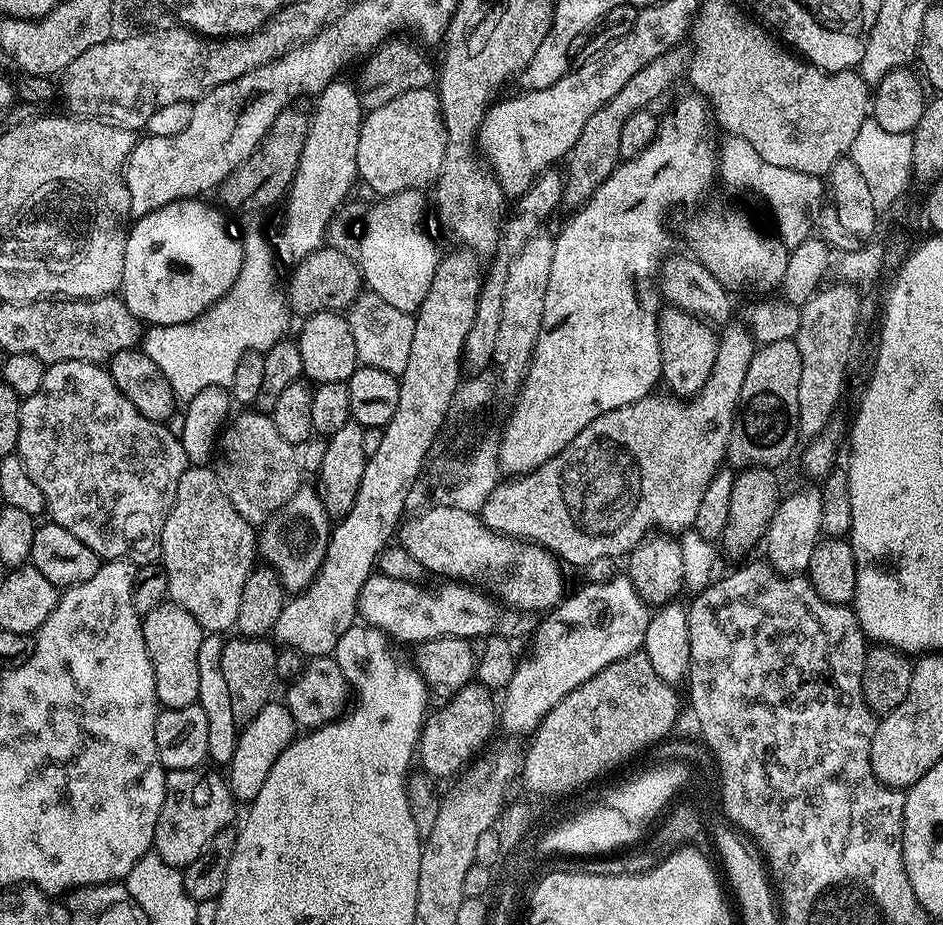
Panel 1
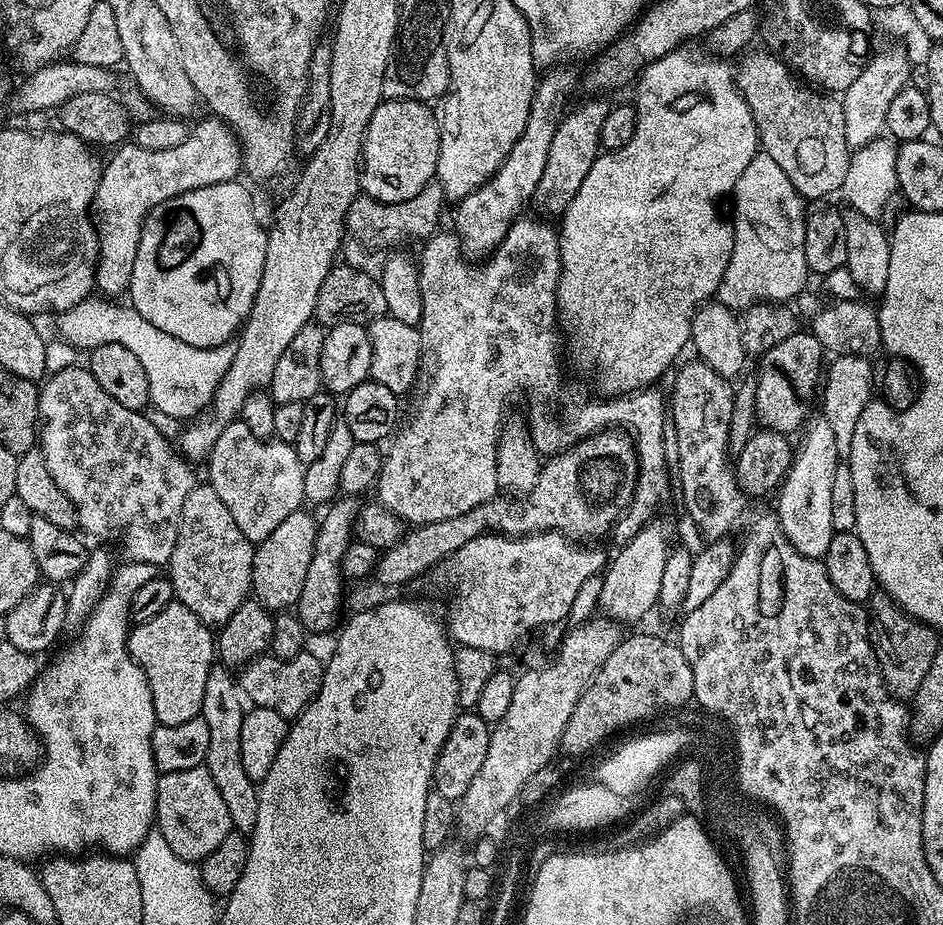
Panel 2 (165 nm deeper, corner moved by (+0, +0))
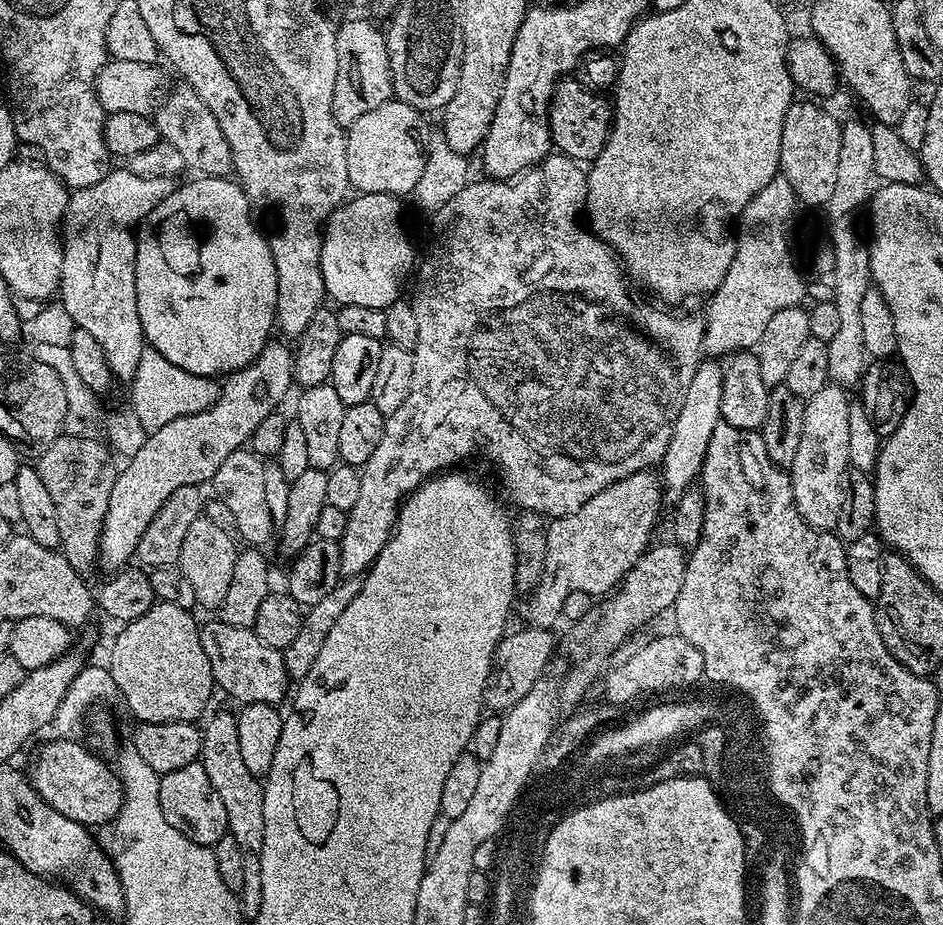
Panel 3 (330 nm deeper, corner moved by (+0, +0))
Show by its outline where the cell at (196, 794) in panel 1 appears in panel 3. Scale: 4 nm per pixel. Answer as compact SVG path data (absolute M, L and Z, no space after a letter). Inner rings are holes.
M199 762L182 766L182 770L163 773L158 786L158 802L162 802L162 814L166 814L166 822L194 842L214 846L227 833L226 806L222 806L218 790L210 786L210 777Z

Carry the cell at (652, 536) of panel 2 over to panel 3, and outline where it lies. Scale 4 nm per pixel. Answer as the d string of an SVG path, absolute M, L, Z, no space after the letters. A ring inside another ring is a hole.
M704 358L701 359L698 370L694 370L694 378L690 378L690 386L686 386L686 394L682 398L682 410L678 410L678 418L672 423L670 442L666 442L666 454L660 459L658 465L658 475L662 481L662 496L669 505L675 506L684 491L693 487L700 479L706 450L710 446L710 434L714 434L716 427L722 423L720 403L723 377L723 367L715 359Z

